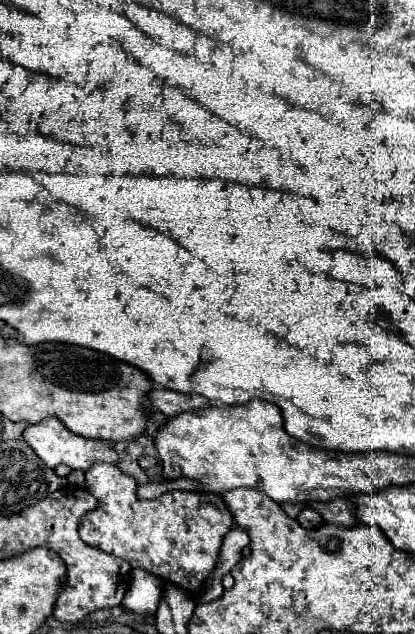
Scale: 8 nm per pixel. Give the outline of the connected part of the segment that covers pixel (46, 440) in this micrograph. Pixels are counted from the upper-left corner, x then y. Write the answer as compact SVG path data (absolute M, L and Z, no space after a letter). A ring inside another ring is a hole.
M49 417L45 421L39 421L37 425L29 425L23 431L23 437L29 443L29 447L51 469L55 469L59 463L67 463L73 469L87 471L95 461L103 461L103 463L117 463L119 461L119 457L117 457L117 453L115 453L115 449L113 449L111 443L99 441L99 439L83 439L83 437L71 433L69 429L65 429L65 425L61 425L61 421L57 417Z

